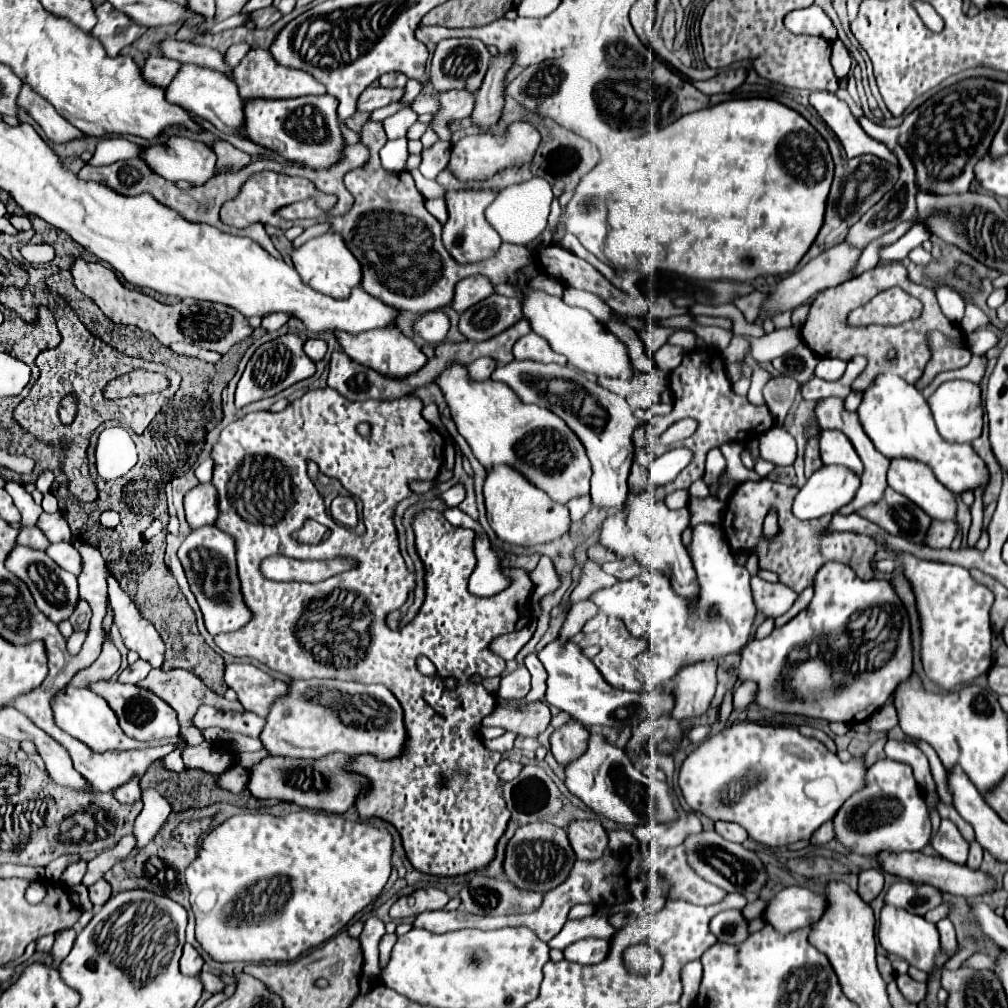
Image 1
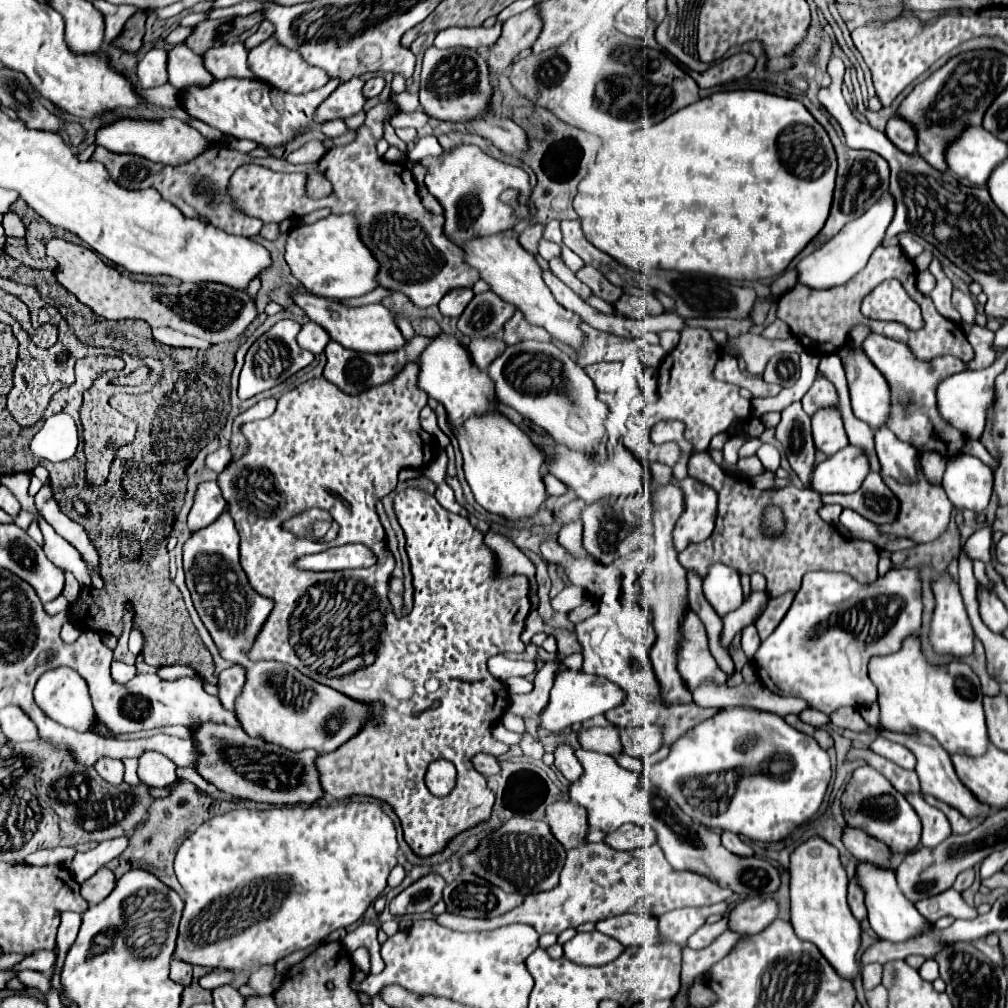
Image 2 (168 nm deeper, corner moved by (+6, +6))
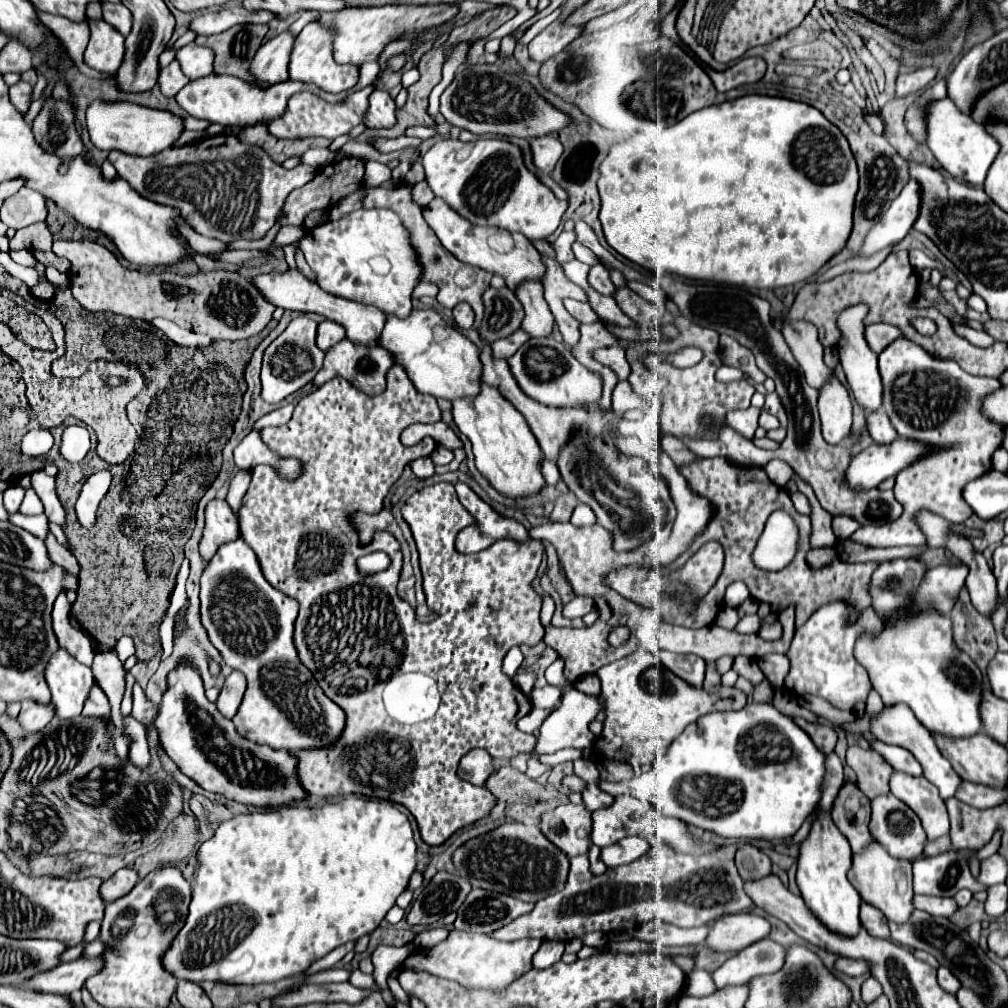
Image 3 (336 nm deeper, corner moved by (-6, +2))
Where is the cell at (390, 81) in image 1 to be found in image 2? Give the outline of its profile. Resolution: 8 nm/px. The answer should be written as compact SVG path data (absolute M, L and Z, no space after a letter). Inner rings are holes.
M372 77L372 79L366 81L366 85L364 85L364 95L366 95L366 97L376 97L376 95L382 93L384 87L386 87L384 77Z

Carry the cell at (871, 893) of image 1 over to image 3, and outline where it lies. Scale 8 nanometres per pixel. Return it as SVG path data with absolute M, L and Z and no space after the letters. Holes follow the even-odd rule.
M862 903L860 907L860 921L866 927L866 931L876 937L876 939L890 939L890 931L888 931L888 919L884 917L884 913L880 913L880 909Z

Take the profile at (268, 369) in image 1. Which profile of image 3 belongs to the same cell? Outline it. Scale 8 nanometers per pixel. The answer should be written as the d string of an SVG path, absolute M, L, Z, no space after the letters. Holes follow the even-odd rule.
M298 317L292 319L286 331L272 341L272 345L264 353L264 363L262 363L262 399L268 403L280 403L288 395L296 393L302 389L306 383L314 379L314 375L322 369L324 361L324 351L318 349L316 345L316 321L308 317Z

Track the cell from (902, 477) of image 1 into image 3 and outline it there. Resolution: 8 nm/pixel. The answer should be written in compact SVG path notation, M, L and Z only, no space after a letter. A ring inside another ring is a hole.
M876 409L866 415L866 429L876 443L888 443L898 437L896 429L892 427L888 415L882 409Z

